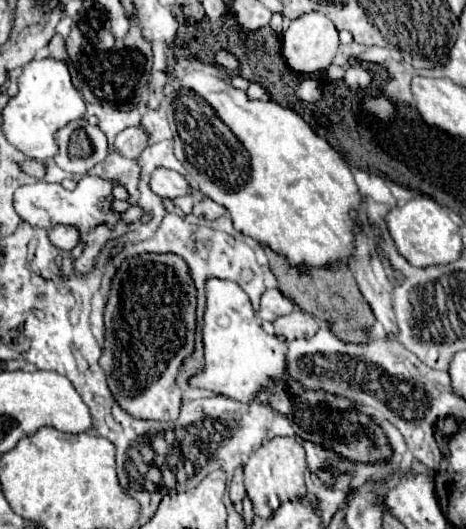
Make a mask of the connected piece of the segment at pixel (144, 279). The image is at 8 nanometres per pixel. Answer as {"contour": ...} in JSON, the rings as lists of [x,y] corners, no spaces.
{"contour":[[[140,254],[134,258],[122,260],[122,264],[116,268],[116,274],[110,282],[110,294],[108,302],[104,308],[104,348],[100,356],[100,366],[108,376],[108,386],[116,398],[116,402],[134,418],[144,418],[144,420],[176,420],[180,414],[180,402],[182,402],[182,390],[176,386],[176,376],[182,366],[182,362],[194,352],[194,332],[196,332],[196,286],[190,276],[188,264],[176,256],[176,254]]]}

